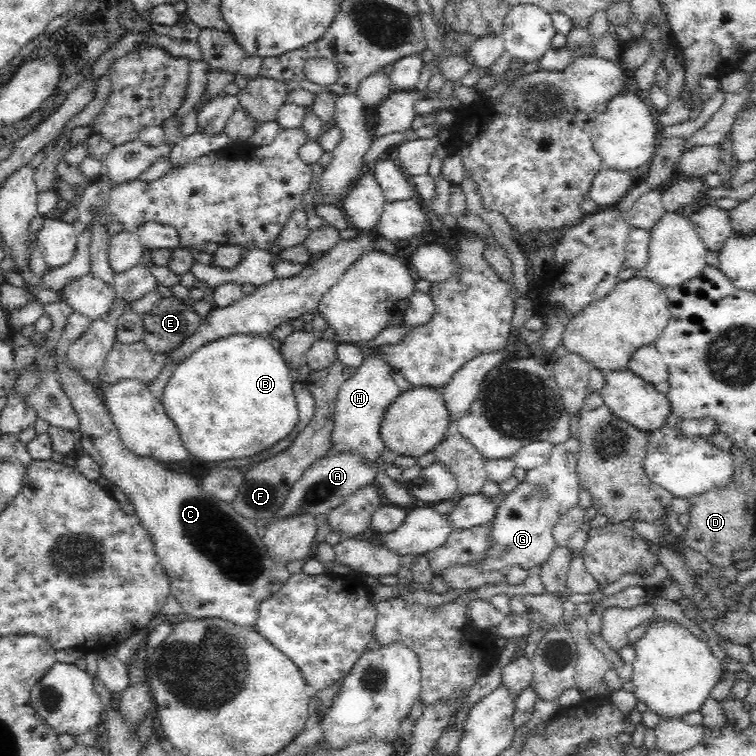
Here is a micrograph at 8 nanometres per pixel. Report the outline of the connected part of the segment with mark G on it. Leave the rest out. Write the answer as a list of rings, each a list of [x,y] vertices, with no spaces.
[[[570,437],[562,446],[552,448],[546,464],[526,471],[526,478],[512,492],[505,494],[487,528],[486,550],[482,556],[467,562],[475,574],[504,576],[512,568],[537,570],[548,560],[556,546],[554,526],[579,502],[578,459],[579,441]]]

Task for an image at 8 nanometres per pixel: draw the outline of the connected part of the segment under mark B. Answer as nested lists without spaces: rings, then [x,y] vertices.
[[[239,335],[213,340],[202,345],[177,363],[163,389],[162,404],[178,425],[182,441],[199,460],[224,462],[250,458],[284,440],[300,422],[298,397],[294,393],[289,364],[263,335]]]

